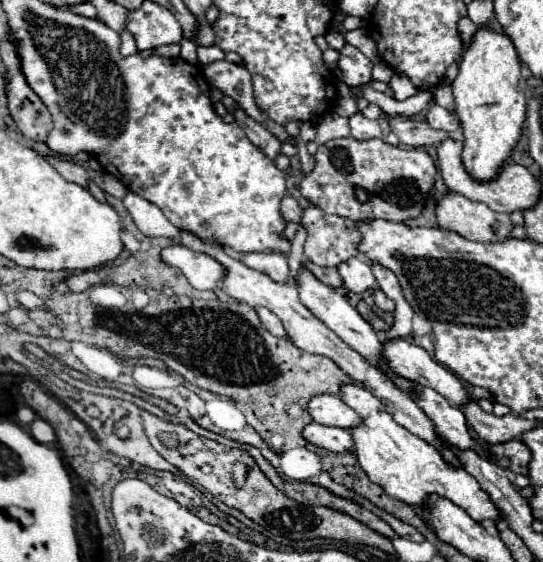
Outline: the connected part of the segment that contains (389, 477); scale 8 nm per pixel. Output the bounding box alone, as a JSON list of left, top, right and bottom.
[338,383,498,521]

